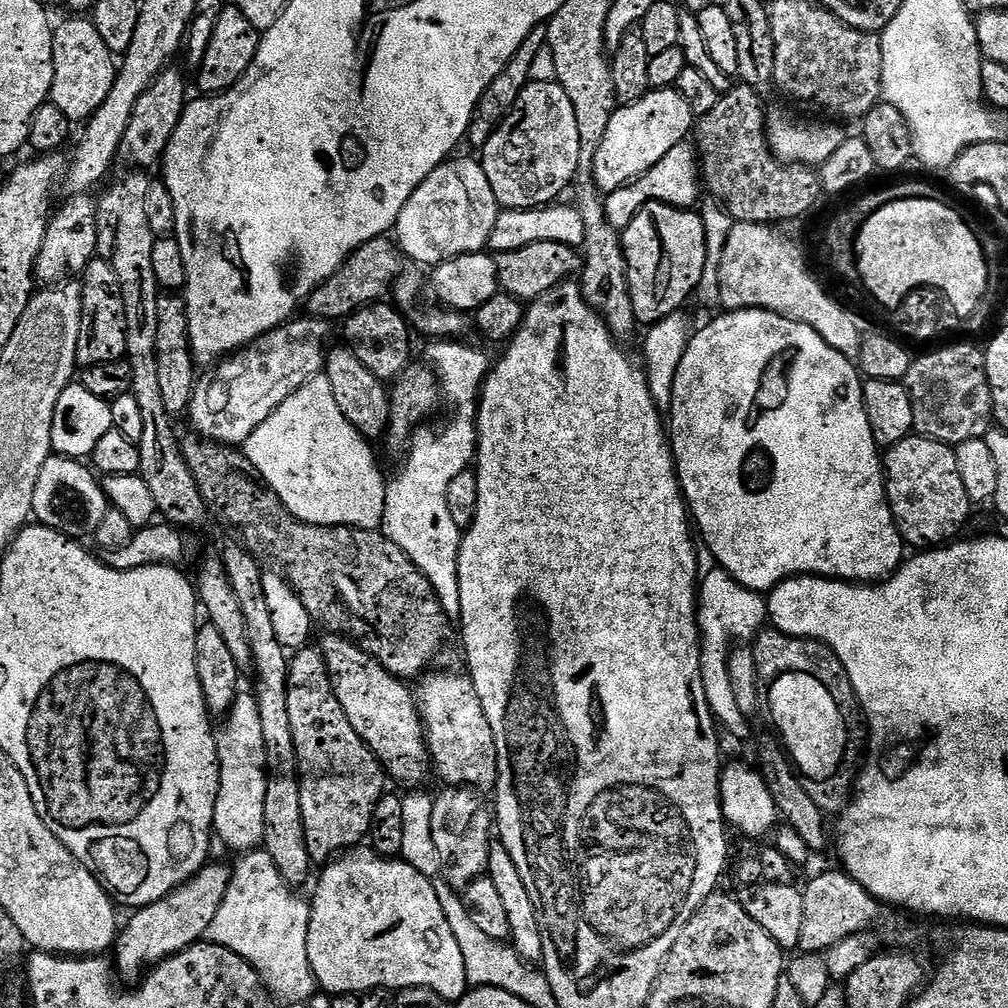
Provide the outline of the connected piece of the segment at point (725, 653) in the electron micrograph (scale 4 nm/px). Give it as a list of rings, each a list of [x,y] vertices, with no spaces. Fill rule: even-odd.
[[[713,567],[701,579],[697,597],[697,620],[700,630],[700,661],[702,662],[703,686],[707,700],[717,723],[729,734],[746,740],[750,736],[750,724],[747,713],[738,708],[732,682],[728,677],[728,660],[735,644],[753,641],[767,625],[770,615],[767,597],[763,593],[752,591],[742,586],[724,568]]]

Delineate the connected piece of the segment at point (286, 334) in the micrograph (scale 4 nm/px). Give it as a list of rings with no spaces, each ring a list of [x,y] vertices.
[[[293,318],[252,341],[248,347],[225,356],[197,379],[187,415],[192,416],[191,427],[203,439],[242,446],[294,390],[302,390],[306,382],[323,373],[329,321],[300,319]]]

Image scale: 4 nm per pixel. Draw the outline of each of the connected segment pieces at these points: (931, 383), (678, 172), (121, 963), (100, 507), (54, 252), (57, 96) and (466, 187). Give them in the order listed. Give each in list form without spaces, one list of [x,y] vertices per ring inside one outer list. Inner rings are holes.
[[[948,344],[937,352],[913,359],[906,383],[914,406],[914,429],[919,435],[953,446],[983,440],[989,435],[988,427],[993,427],[994,417],[984,354],[983,347]]]
[[[688,142],[674,146],[670,150],[668,160],[658,167],[648,171],[644,177],[633,181],[625,188],[621,188],[615,195],[614,206],[611,205],[611,218],[609,219],[612,227],[619,232],[630,224],[645,205],[650,203],[662,203],[674,205],[675,208],[685,210],[696,206],[696,202],[702,192],[702,173],[699,164],[699,153],[695,147]]]
[[[209,862],[184,884],[179,884],[170,895],[155,900],[144,908],[137,908],[131,913],[128,925],[119,929],[114,945],[114,968],[128,982],[141,979],[153,966],[177,956],[192,944],[201,943],[205,939],[210,924],[218,914],[220,904],[226,897],[230,886],[233,869],[224,864]]]
[[[55,454],[48,457],[46,466],[42,466],[42,474],[38,474],[38,486],[34,486],[32,516],[39,523],[67,536],[80,538],[83,537],[83,532],[93,534],[98,530],[98,524],[102,522],[109,507],[110,497],[105,485],[101,483],[97,473],[87,463],[76,458]],[[76,496],[80,499],[80,505],[77,508]]]
[[[78,192],[67,198],[69,200],[65,202],[64,208],[57,207],[49,219],[46,238],[42,238],[42,250],[36,259],[36,279],[44,286],[67,284],[83,277],[90,261],[98,256],[97,197]]]
[[[72,18],[55,25],[52,34],[54,46],[54,82],[51,103],[66,114],[73,122],[87,122],[96,113],[98,106],[106,102],[106,94],[116,81],[118,60],[114,53],[102,42],[102,34],[92,25],[91,19]]]
[[[449,158],[440,164],[414,194],[410,194],[410,202],[402,206],[402,214],[396,219],[394,239],[403,255],[408,256],[413,265],[435,266],[445,264],[459,256],[473,256],[488,248],[488,239],[494,229],[495,220],[502,211],[494,198],[494,190],[490,190],[490,178],[486,178],[483,163],[476,160],[456,160]]]

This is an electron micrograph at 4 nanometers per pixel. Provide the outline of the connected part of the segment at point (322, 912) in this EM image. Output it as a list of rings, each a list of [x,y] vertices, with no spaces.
[[[357,846],[341,855],[339,858],[331,861],[323,869],[324,872],[320,876],[320,881],[316,884],[316,893],[313,896],[310,896],[310,903],[312,913],[310,914],[310,924],[309,924],[309,938],[306,942],[306,949],[309,951],[309,966],[313,970],[313,974],[316,976],[317,985],[325,993],[328,994],[367,994],[373,990],[399,990],[402,988],[429,988],[430,990],[434,990],[434,994],[442,994],[442,998],[446,998],[449,1002],[459,1002],[461,998],[465,996],[465,994],[469,991],[470,985],[468,979],[466,978],[466,961],[462,959],[462,950],[458,946],[458,941],[454,938],[454,930],[450,930],[450,922],[446,922],[446,914],[442,910],[442,902],[438,902],[438,894],[436,893],[435,883],[430,879],[427,880],[426,877],[423,876],[422,873],[419,872],[418,869],[415,868],[412,864],[407,864],[404,861],[404,858],[385,858],[383,856],[379,856],[378,853],[372,851],[371,847],[368,846]]]

